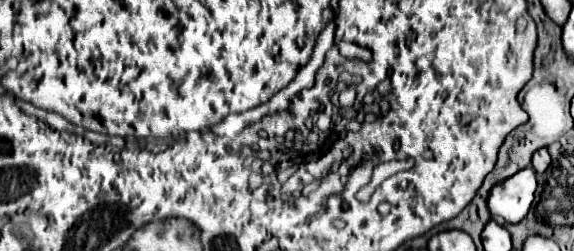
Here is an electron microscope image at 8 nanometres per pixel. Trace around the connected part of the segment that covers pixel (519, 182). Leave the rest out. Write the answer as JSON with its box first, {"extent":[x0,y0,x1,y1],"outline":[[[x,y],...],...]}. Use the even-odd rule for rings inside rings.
{"extent":[488,168,536,224],"outline":[[[524,168],[514,174],[510,180],[496,184],[488,198],[488,208],[492,216],[502,218],[504,222],[516,224],[528,214],[536,192],[536,172],[534,168]]]}

